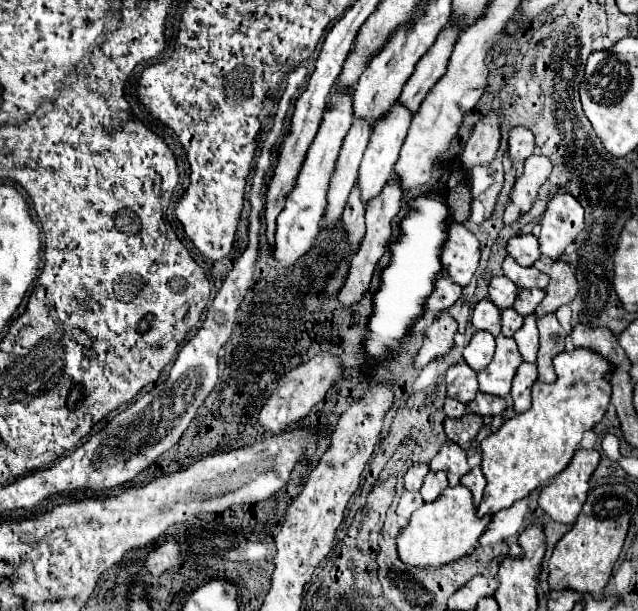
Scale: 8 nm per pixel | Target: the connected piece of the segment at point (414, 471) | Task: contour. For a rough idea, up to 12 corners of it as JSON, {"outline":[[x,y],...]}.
{"outline":[[427,464],[411,466],[405,474],[405,488],[419,490],[429,474]]}

